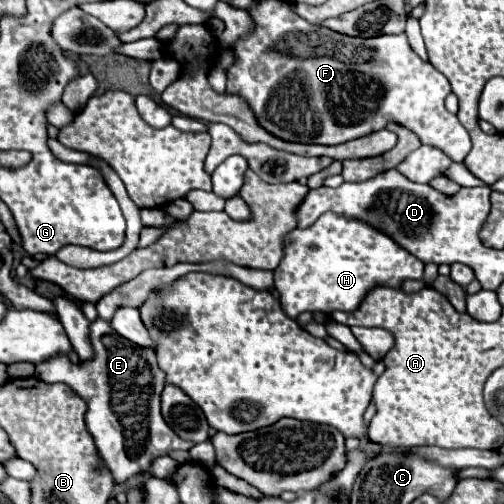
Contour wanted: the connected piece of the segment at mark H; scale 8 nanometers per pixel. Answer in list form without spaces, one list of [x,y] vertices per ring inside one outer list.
[[[323,213],[311,227],[307,229],[293,229],[285,237],[283,247],[283,259],[279,267],[275,269],[275,289],[281,297],[283,311],[297,319],[299,313],[311,311],[311,313],[331,313],[331,311],[355,311],[363,297],[373,289],[375,285],[389,285],[389,287],[401,287],[401,281],[405,279],[421,279],[425,263],[419,261],[415,255],[405,251],[401,245],[397,245],[389,235],[375,229],[373,225],[343,217],[337,213]]]

